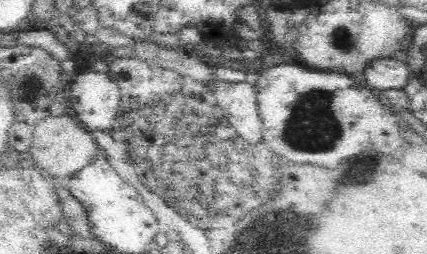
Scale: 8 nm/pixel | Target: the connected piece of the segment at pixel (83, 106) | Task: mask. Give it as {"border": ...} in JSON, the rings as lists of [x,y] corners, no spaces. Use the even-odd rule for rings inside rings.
{"border":[[[99,60],[88,61],[88,65],[94,65],[94,67],[88,67],[88,71],[82,71],[78,73],[78,79],[74,81],[72,85],[72,91],[70,91],[69,101],[71,102],[71,112],[77,119],[86,125],[86,129],[110,129],[112,123],[116,123],[115,117],[119,113],[119,105],[121,102],[121,93],[117,83],[110,78],[110,75],[102,67]]]}

